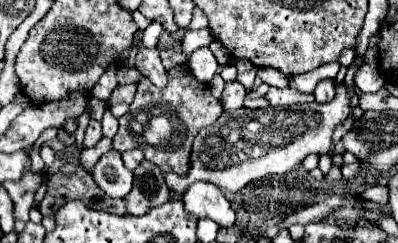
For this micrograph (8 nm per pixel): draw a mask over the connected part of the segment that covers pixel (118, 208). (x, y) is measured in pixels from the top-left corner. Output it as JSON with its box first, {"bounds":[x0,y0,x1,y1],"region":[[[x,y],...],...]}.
{"bounds":[39,165,125,217],"region":[[[63,165],[57,175],[47,179],[47,193],[39,203],[39,211],[43,217],[55,217],[55,213],[71,199],[81,199],[95,211],[125,215],[125,201],[107,197],[105,191],[97,189],[97,183],[91,179],[93,175],[87,173],[81,165]]]}

